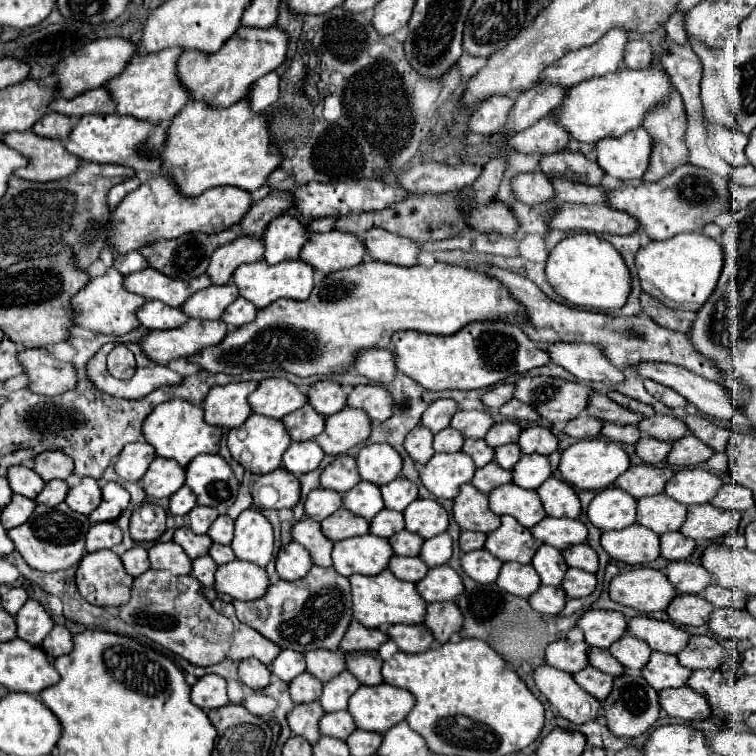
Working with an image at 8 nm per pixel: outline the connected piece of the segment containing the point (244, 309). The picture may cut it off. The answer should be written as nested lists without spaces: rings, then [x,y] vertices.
[[[237,298],[235,304],[231,304],[231,306],[223,312],[221,320],[223,320],[229,328],[239,328],[239,326],[243,326],[243,324],[247,324],[247,322],[253,322],[255,316],[257,316],[257,308],[255,308],[249,300]]]

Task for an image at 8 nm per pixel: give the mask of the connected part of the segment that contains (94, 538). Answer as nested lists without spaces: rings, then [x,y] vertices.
[[[97,522],[87,532],[87,552],[113,548],[121,544],[123,532],[115,522]]]

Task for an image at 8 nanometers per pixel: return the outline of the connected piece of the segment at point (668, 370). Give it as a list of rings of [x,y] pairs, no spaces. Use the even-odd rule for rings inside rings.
[[[659,362],[659,364],[635,364],[631,366],[631,370],[635,370],[643,378],[673,388],[687,402],[695,404],[701,414],[719,420],[731,420],[737,410],[731,404],[731,396],[727,396],[727,390],[719,382],[709,382],[685,368]]]

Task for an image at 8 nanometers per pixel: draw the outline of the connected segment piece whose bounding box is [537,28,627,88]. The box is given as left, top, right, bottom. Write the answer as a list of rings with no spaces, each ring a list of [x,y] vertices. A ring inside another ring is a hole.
[[[613,28],[595,44],[567,52],[561,60],[547,66],[537,82],[569,88],[571,84],[577,84],[577,80],[583,80],[583,76],[603,76],[607,72],[615,72],[621,66],[625,44],[627,32]]]

